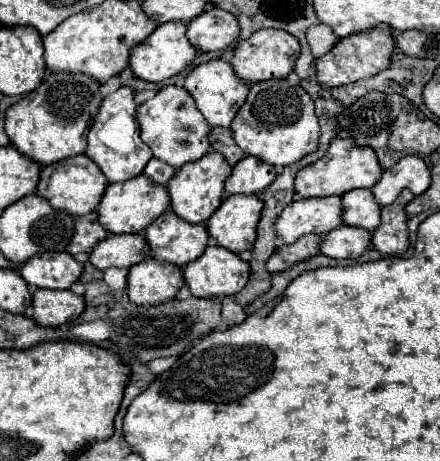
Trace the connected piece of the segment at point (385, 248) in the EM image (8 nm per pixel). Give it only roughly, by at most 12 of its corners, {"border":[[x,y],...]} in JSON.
{"border":[[404,189],[392,205],[382,207],[382,223],[372,233],[372,247],[400,255],[408,247]]}

